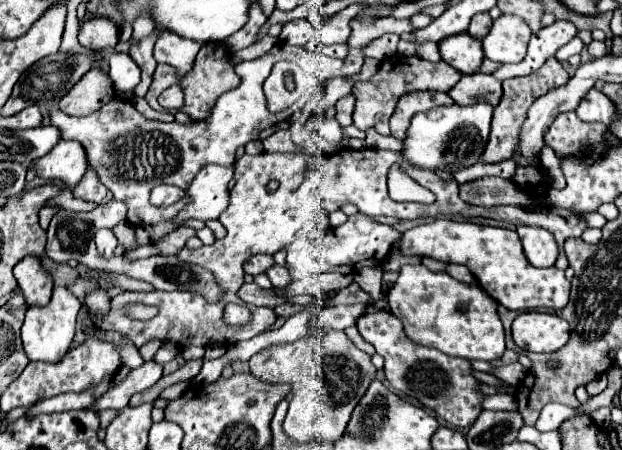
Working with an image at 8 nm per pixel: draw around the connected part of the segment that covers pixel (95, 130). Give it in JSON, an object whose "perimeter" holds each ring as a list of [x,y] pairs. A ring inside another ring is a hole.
{"perimeter":[[[382,17],[382,19],[370,19],[370,21],[350,21],[352,35],[348,39],[348,57],[346,59],[334,59],[322,53],[310,53],[308,49],[302,47],[292,47],[288,43],[278,43],[274,45],[266,55],[254,59],[254,61],[242,61],[234,69],[240,75],[240,85],[228,93],[224,93],[208,119],[202,121],[192,121],[188,125],[182,123],[160,123],[160,121],[150,121],[142,117],[132,101],[128,99],[112,99],[104,109],[88,115],[88,117],[70,117],[62,113],[60,109],[50,111],[50,121],[54,127],[60,129],[60,139],[74,139],[74,125],[78,141],[84,145],[88,167],[92,167],[100,179],[102,185],[106,185],[112,193],[114,199],[124,201],[128,205],[128,221],[132,225],[140,223],[160,223],[166,221],[168,217],[174,217],[180,209],[182,203],[174,203],[166,209],[154,207],[150,203],[150,191],[156,185],[178,185],[178,187],[188,187],[192,177],[206,167],[208,163],[221,163],[232,165],[236,149],[246,145],[248,141],[264,141],[270,135],[274,135],[278,129],[290,127],[296,119],[300,119],[297,113],[305,113],[303,110],[313,109],[315,116],[323,115],[324,111],[318,110],[321,99],[325,95],[324,83],[332,77],[346,77],[360,73],[362,63],[366,55],[362,49],[370,45],[374,39],[386,35],[386,33],[412,33],[416,31],[410,19],[396,19],[396,17]],[[305,60],[305,96],[300,96],[286,111],[282,113],[270,113],[266,109],[264,101],[264,91],[262,83],[270,75],[270,69],[276,61],[304,61]]]}

